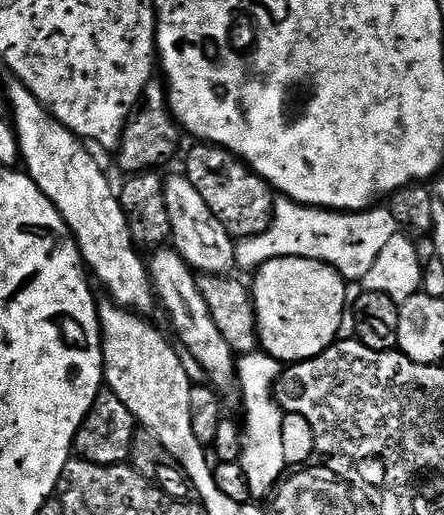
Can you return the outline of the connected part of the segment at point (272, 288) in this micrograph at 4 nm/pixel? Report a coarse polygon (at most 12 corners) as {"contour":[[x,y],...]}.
{"contour":[[281,257],[254,272],[259,347],[281,365],[340,338],[348,280]]}

